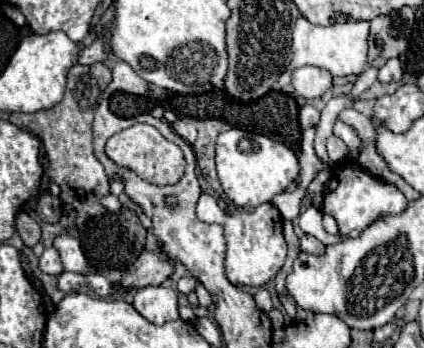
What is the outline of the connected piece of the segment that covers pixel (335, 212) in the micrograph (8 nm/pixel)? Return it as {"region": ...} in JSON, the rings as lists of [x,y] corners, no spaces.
{"region":[[[358,164],[344,166],[336,174],[332,174],[322,204],[322,212],[336,218],[340,234],[344,236],[348,236],[352,230],[360,230],[360,232],[366,230],[372,222],[376,222],[378,216],[402,214],[406,208],[408,208],[408,200],[394,184],[376,180],[374,176],[366,174],[366,170],[360,168]]]}

